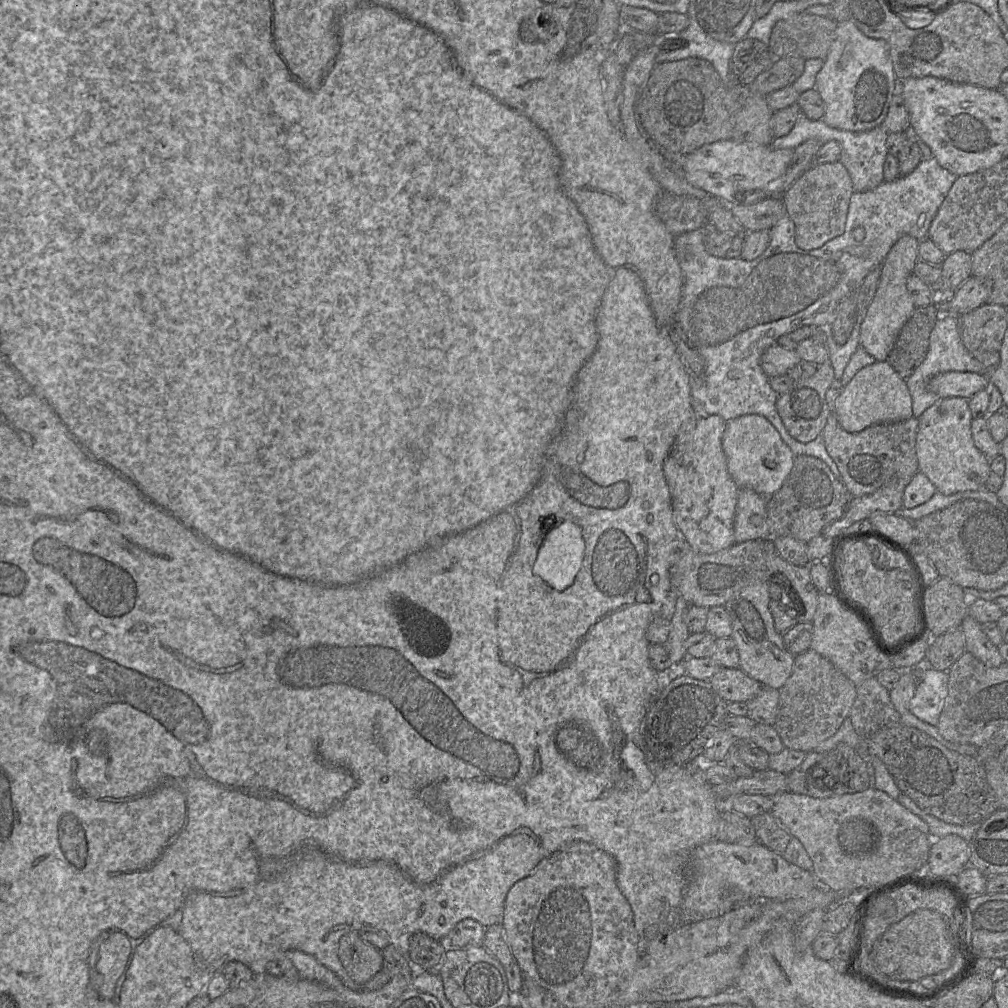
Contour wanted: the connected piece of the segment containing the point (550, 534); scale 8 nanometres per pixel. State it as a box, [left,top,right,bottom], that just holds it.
[533,520,585,590]

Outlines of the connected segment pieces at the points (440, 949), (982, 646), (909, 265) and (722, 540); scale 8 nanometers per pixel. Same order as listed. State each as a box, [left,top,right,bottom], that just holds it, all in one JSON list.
[[408,933,445,970],[960,614,1004,667],[860,235,919,361],[663,415,740,554]]

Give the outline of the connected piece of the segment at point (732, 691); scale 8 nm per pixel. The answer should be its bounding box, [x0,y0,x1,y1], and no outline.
[708,667,762,703]

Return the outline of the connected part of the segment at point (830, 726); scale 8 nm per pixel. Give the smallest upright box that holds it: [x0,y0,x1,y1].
[773,649,856,753]

